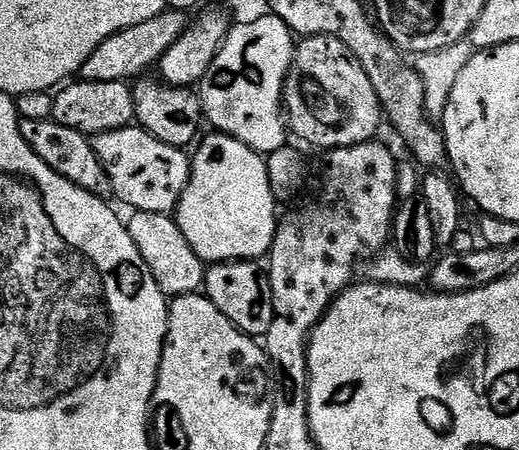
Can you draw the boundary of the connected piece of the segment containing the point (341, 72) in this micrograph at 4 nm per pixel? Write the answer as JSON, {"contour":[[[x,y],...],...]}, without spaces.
{"contour":[[[311,35],[302,37],[293,51],[293,66],[285,77],[285,96],[283,110],[287,115],[287,126],[305,142],[313,146],[322,146],[328,152],[338,146],[358,146],[372,142],[378,137],[377,129],[383,125],[383,111],[379,96],[372,88],[366,72],[357,63],[355,56],[331,35]]]}

